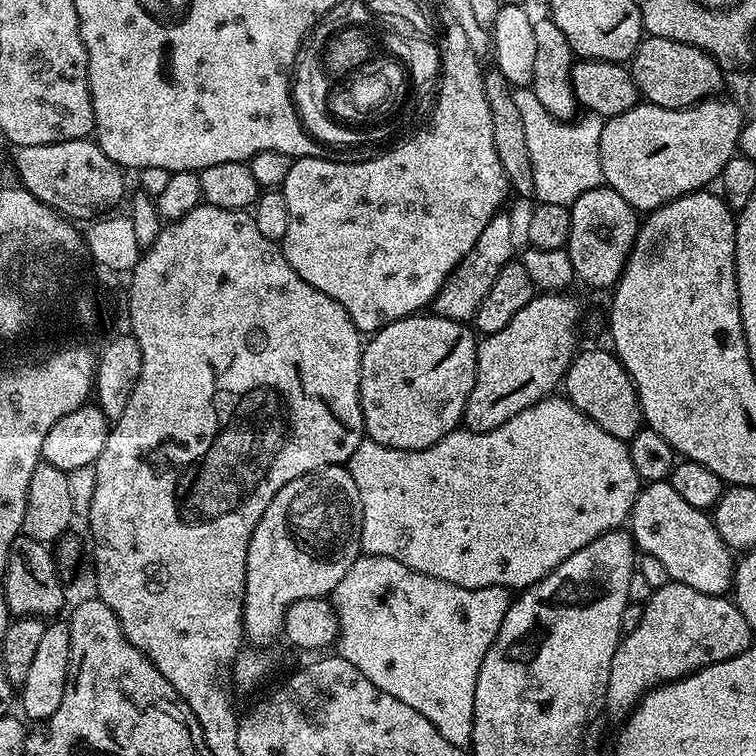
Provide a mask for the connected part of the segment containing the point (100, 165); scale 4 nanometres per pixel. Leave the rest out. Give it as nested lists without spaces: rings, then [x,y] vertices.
[[[72,139],[46,146],[13,145],[9,151],[21,187],[67,219],[89,221],[97,217],[98,212],[114,205],[124,194],[123,169],[108,158],[93,139]]]

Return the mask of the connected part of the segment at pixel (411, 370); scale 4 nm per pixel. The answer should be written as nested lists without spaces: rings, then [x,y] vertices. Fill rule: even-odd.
[[[428,314],[404,316],[398,322],[390,322],[386,327],[371,333],[360,354],[360,405],[362,406],[362,418],[364,419],[364,431],[367,439],[378,442],[382,446],[401,448],[407,452],[417,452],[420,448],[429,448],[446,434],[457,431],[458,425],[464,419],[464,407],[470,398],[470,390],[474,390],[474,378],[476,377],[477,333],[467,323],[442,318],[435,314],[424,315]]]

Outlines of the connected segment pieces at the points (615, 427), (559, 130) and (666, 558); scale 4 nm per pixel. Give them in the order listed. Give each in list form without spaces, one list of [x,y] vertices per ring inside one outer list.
[[[600,348],[577,351],[563,378],[562,392],[576,409],[584,412],[598,426],[602,426],[606,434],[614,434],[614,438],[630,441],[642,426],[640,403],[634,382],[620,365],[620,359],[611,351],[603,352]]]
[[[520,86],[512,93],[514,106],[522,114],[522,127],[526,133],[526,147],[530,149],[530,166],[534,166],[534,196],[541,204],[572,205],[586,190],[604,184],[600,161],[600,139],[604,120],[591,114],[579,118],[559,120],[538,102],[531,87]]]
[[[653,480],[641,487],[632,507],[630,531],[641,553],[653,555],[666,566],[670,581],[694,586],[711,596],[725,595],[731,589],[734,556],[728,543],[718,534],[711,515],[690,506],[668,480]]]

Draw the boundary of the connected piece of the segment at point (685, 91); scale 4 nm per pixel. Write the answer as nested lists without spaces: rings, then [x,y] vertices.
[[[657,36],[641,39],[632,55],[630,71],[641,97],[647,103],[663,108],[688,108],[691,104],[715,97],[719,93],[716,91],[724,84],[725,76],[716,60],[702,50]]]

